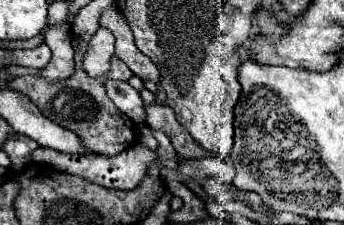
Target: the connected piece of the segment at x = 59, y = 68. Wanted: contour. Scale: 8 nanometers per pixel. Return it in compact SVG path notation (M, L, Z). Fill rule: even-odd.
M59 23L49 25L45 31L45 43L52 52L52 59L43 68L40 77L50 81L69 78L73 74L73 46L71 44L71 25Z

